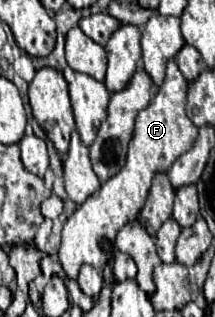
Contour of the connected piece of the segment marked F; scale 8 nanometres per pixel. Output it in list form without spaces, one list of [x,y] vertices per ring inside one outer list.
[[[170,59],[166,67],[164,83],[158,87],[148,107],[142,109],[136,117],[136,129],[130,141],[126,165],[122,167],[120,173],[110,177],[96,193],[92,193],[68,217],[62,229],[62,245],[58,251],[58,261],[68,277],[76,279],[82,263],[88,263],[92,267],[102,267],[108,261],[108,253],[102,251],[100,241],[102,239],[114,241],[118,229],[128,221],[136,219],[136,215],[140,213],[148,197],[154,171],[168,171],[174,159],[178,159],[182,153],[186,153],[192,147],[198,135],[198,127],[186,115],[186,89],[188,89],[188,81],[180,73],[176,61]]]

